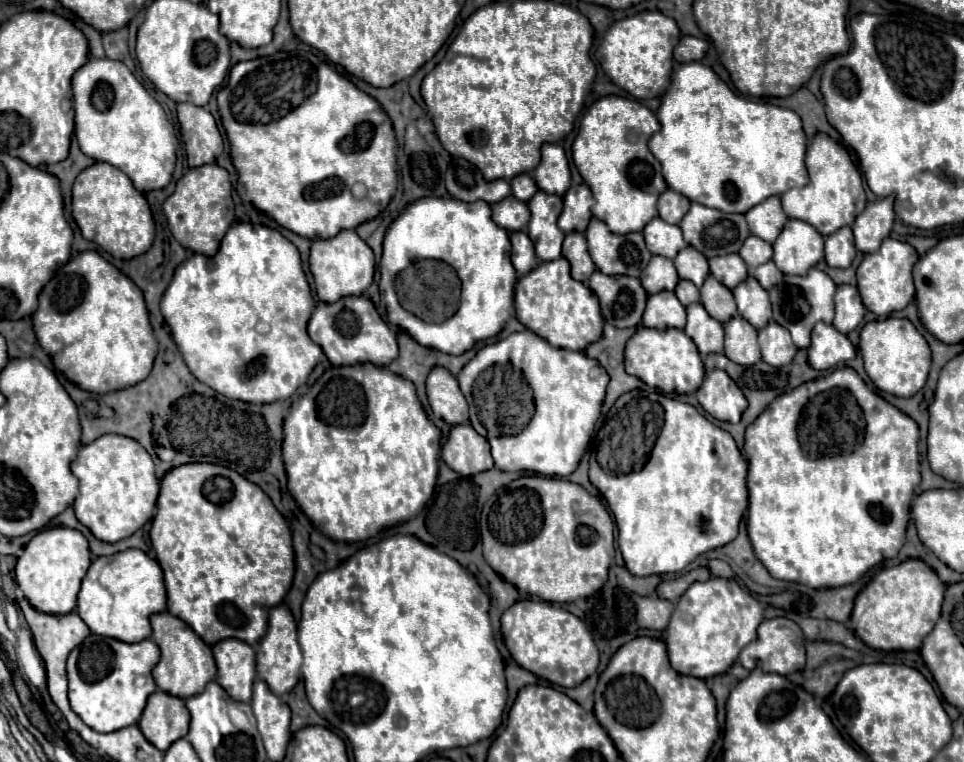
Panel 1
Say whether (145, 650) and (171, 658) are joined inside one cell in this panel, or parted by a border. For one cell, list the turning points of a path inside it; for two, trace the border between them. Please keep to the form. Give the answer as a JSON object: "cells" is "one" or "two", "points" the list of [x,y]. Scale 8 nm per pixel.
{"cells":"two","points":[[150,638],[154,643],[158,644],[161,651],[160,660],[152,671],[158,689]]}

